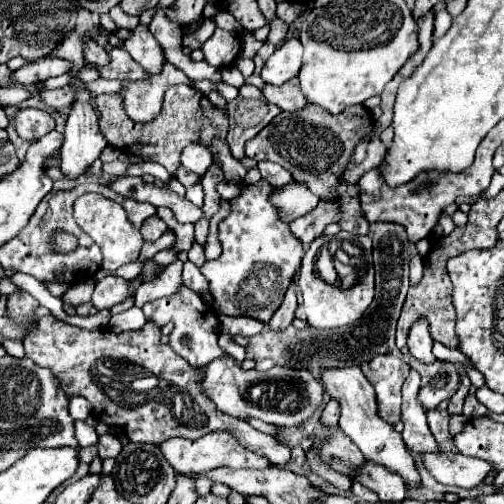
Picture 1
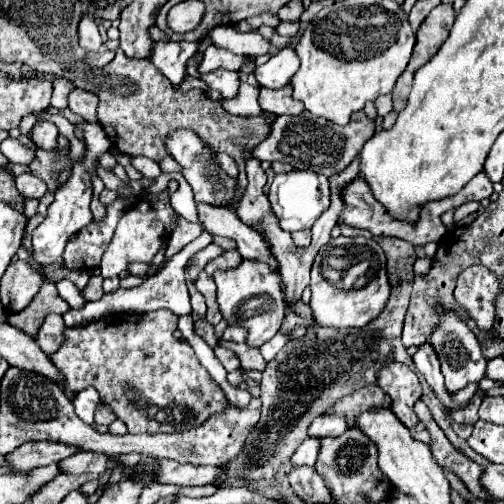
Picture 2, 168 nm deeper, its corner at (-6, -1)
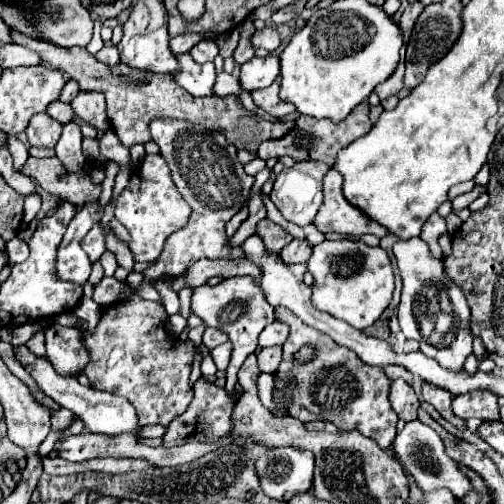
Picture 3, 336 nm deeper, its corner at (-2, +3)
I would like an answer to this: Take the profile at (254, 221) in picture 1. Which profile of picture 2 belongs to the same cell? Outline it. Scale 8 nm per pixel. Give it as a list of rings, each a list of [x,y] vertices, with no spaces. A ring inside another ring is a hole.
[[[242,260],[236,268],[216,270],[212,278],[218,286],[218,304],[222,316],[228,320],[228,324],[240,324],[242,328],[248,328],[250,346],[260,346],[280,330],[286,310],[280,268],[272,268],[260,260]]]

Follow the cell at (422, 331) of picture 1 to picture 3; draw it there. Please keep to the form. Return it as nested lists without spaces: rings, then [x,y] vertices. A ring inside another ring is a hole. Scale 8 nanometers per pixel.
[[[474,390],[462,396],[456,396],[452,402],[452,410],[456,416],[468,420],[468,418],[480,418],[484,422],[488,420],[500,420],[500,410],[496,402],[496,394],[488,390]]]

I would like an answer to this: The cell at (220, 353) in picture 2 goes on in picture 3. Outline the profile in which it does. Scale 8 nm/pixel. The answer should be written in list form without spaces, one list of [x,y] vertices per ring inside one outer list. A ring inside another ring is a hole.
[[[224,342],[220,346],[216,346],[212,352],[212,358],[214,358],[214,364],[218,366],[218,370],[226,370],[228,368],[228,360],[230,360],[230,354],[232,354],[232,344]]]

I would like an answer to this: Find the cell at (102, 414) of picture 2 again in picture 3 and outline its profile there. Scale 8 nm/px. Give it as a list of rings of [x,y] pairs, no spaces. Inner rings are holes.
[[[16,346],[16,358],[18,362],[34,376],[34,380],[38,382],[38,386],[44,390],[46,396],[50,396],[54,402],[58,402],[62,408],[72,410],[76,416],[82,418],[84,426],[88,432],[94,434],[106,434],[106,436],[120,436],[120,434],[138,434],[142,430],[142,424],[138,422],[138,414],[134,410],[134,406],[110,392],[102,392],[90,386],[82,386],[74,376],[60,376],[52,364],[48,364],[46,358],[38,358],[32,352],[28,352],[26,346]]]

